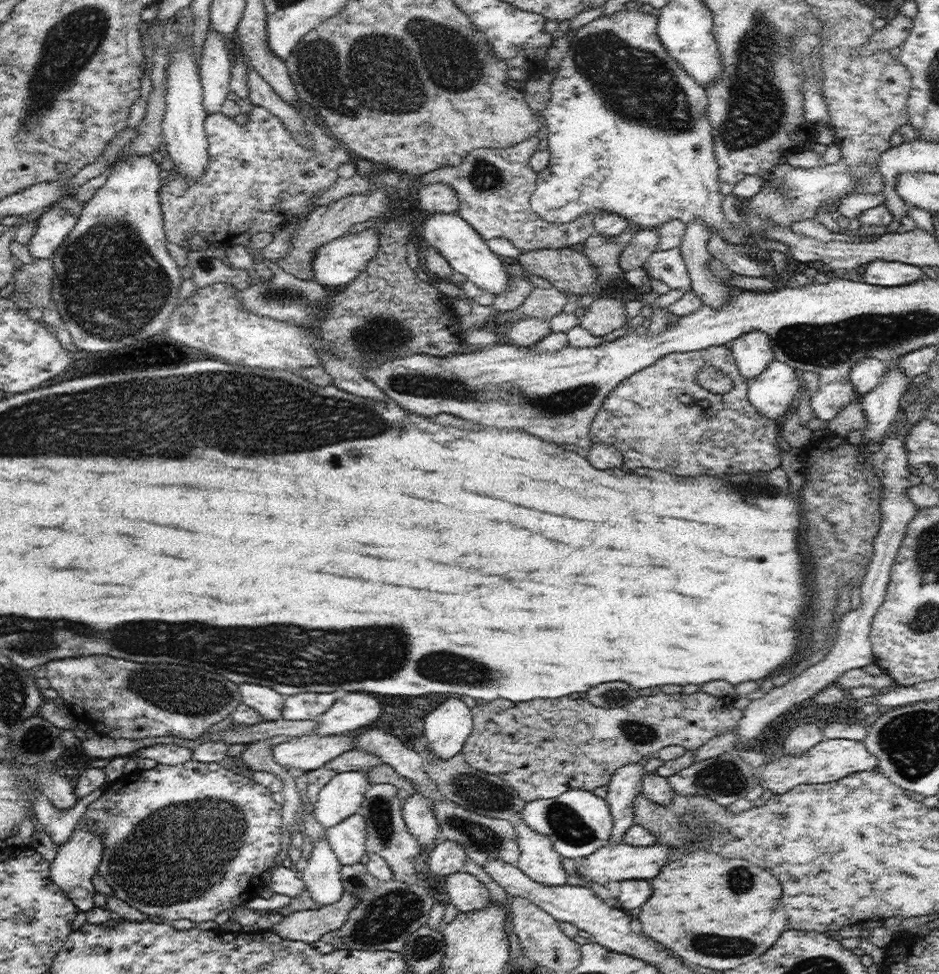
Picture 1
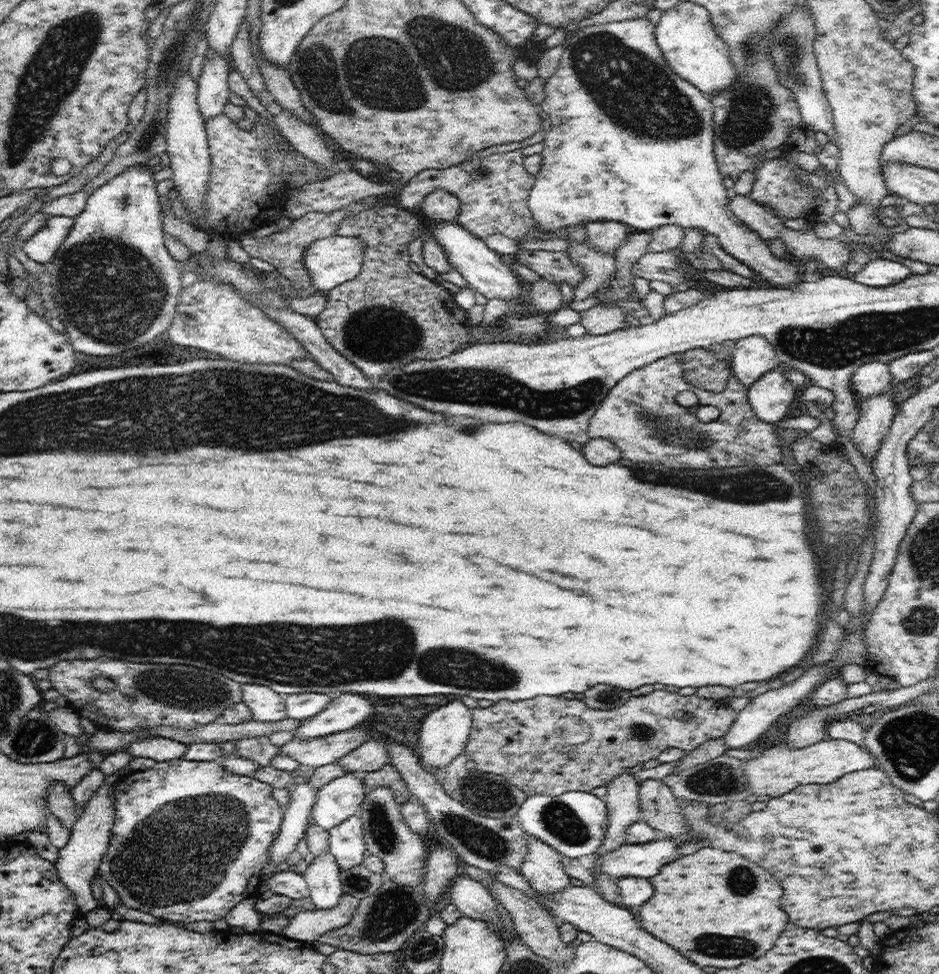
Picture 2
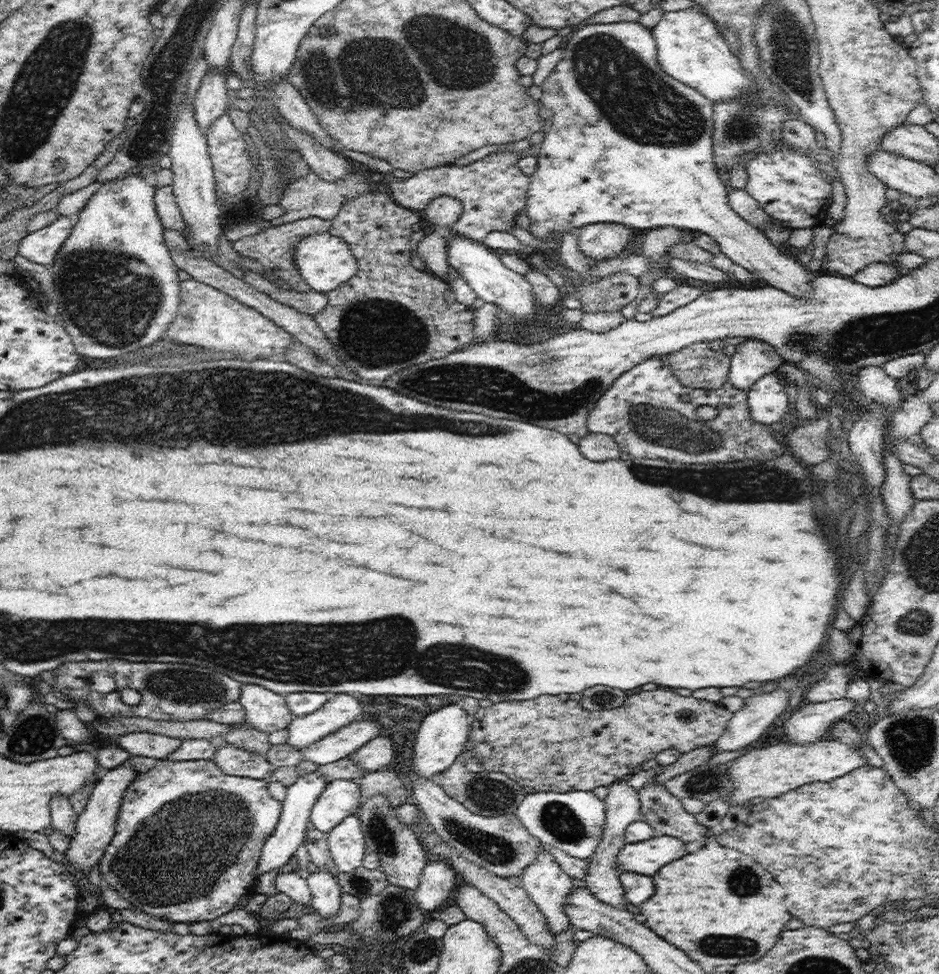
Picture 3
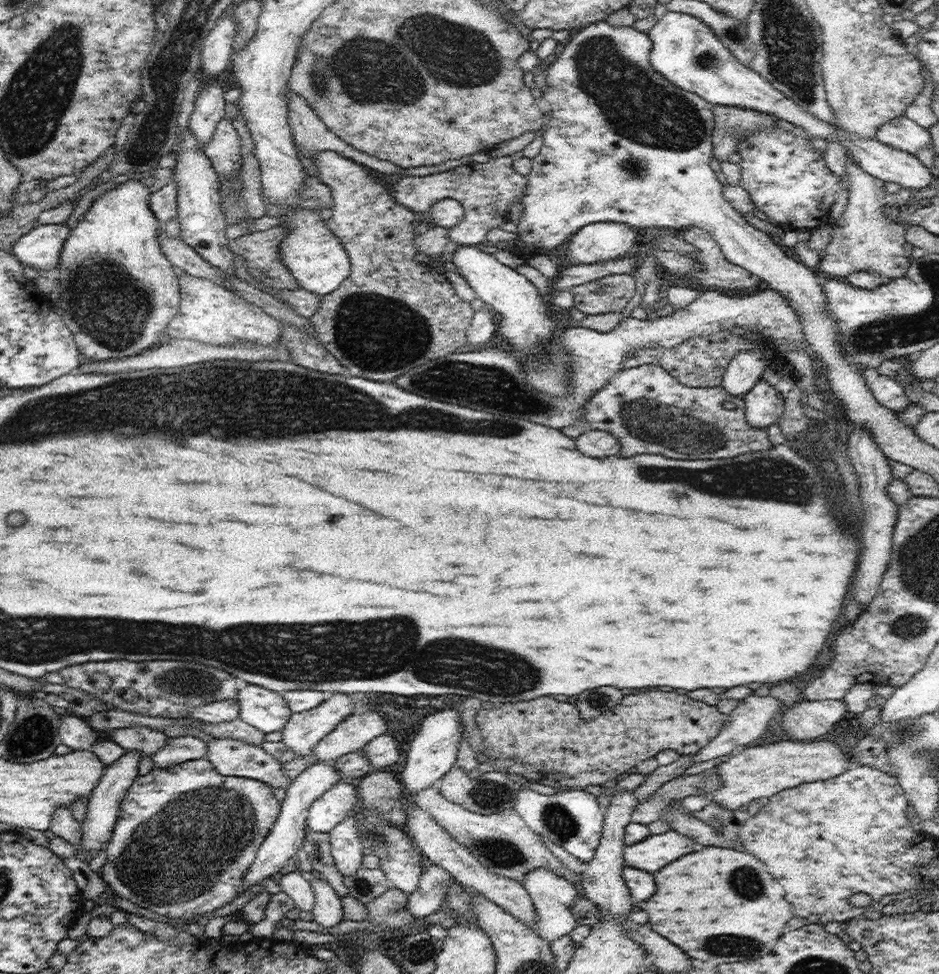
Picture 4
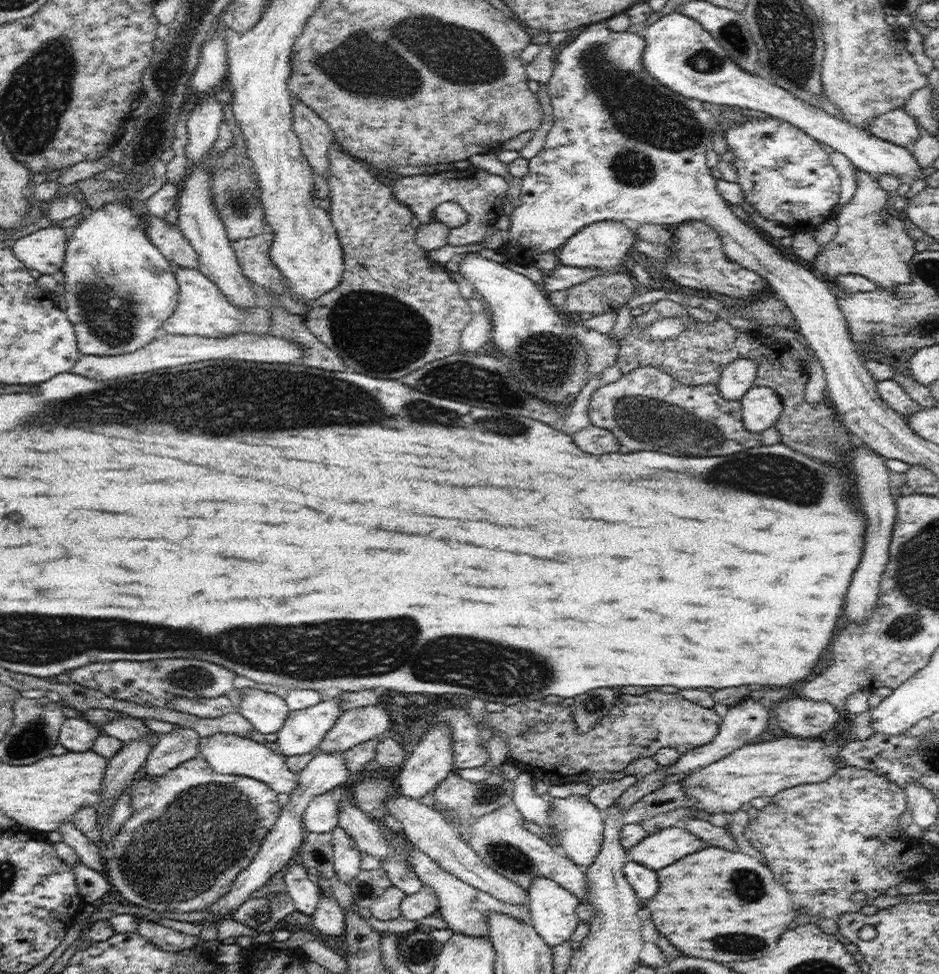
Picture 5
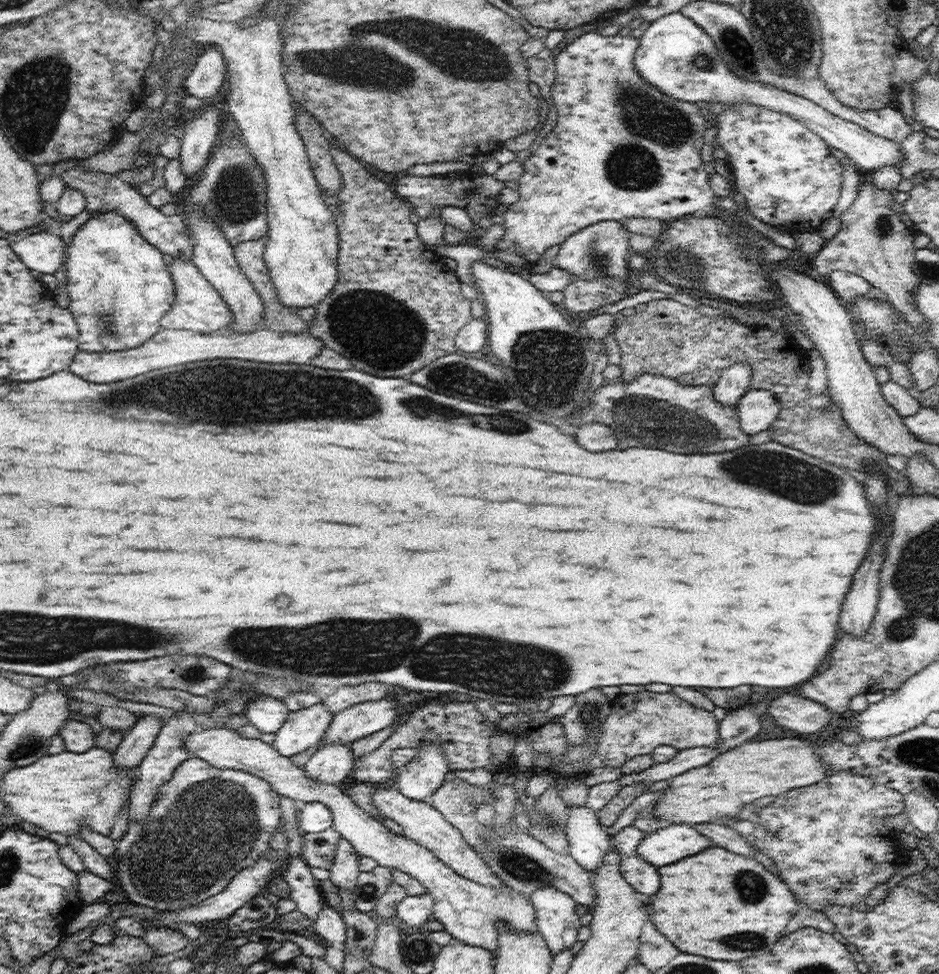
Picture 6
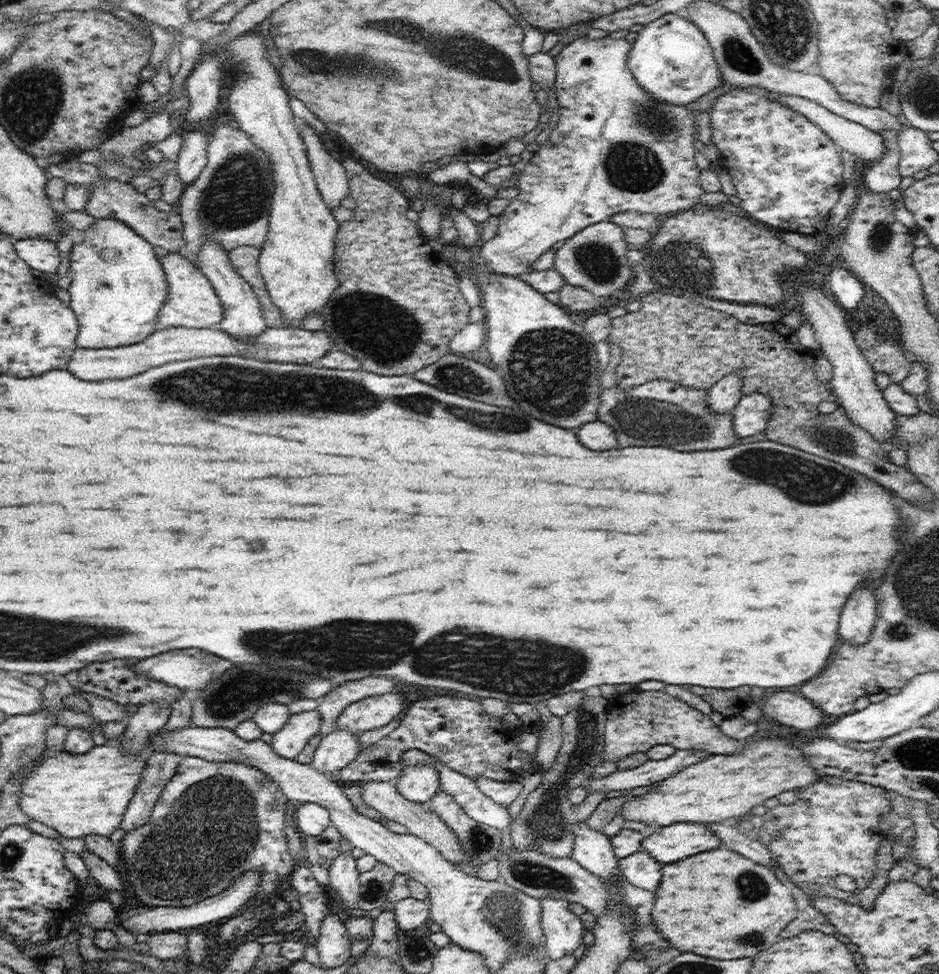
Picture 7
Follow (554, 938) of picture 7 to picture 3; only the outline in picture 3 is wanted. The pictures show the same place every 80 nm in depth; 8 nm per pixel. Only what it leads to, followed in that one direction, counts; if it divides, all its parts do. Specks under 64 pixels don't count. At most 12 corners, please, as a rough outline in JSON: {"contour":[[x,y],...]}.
{"contour":[[540,844],[519,885],[555,934],[571,924],[572,878]]}

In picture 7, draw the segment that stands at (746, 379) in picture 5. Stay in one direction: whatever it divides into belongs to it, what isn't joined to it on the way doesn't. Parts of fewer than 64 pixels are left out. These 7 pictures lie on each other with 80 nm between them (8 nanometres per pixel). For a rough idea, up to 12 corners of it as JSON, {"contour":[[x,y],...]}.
{"contour":[[734,371],[709,388],[707,405],[731,413],[743,395]]}

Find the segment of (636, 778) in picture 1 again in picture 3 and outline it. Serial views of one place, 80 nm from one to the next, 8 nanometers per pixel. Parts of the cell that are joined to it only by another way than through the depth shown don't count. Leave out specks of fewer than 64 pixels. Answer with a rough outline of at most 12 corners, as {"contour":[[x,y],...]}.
{"contour":[[615,781],[605,798],[605,830],[586,888],[626,909],[617,854],[641,816],[639,791]]}

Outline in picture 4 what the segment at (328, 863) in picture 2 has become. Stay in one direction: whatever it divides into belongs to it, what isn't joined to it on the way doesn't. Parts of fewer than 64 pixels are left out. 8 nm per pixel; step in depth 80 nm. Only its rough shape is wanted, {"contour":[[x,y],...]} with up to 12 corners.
{"contour":[[324,878],[312,879],[313,920],[326,928],[343,920],[341,898]]}

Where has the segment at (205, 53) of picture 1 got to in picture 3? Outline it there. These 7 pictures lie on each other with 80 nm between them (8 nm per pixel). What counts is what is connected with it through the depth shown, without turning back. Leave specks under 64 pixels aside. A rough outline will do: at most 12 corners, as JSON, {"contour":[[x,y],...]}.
{"contour":[[209,67],[193,101],[204,134],[227,112],[226,76]]}

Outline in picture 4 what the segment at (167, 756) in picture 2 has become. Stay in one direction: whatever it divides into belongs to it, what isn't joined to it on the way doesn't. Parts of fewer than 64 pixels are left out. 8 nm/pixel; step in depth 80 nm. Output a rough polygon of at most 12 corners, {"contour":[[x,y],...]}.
{"contour":[[145,726],[117,728],[110,738],[150,756],[171,739]]}

